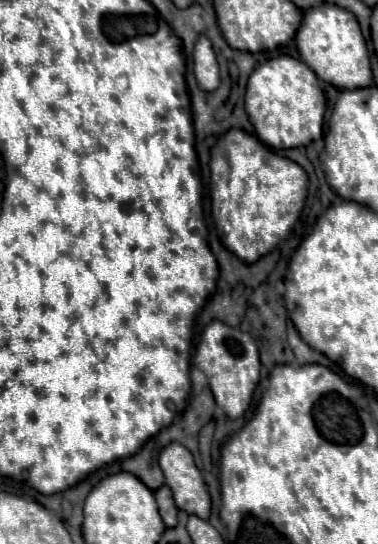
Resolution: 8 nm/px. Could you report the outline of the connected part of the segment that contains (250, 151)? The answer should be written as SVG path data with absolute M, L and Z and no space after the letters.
M229 129L211 147L211 209L223 245L253 263L275 249L291 231L307 197L307 173L295 161L277 155L255 135Z

